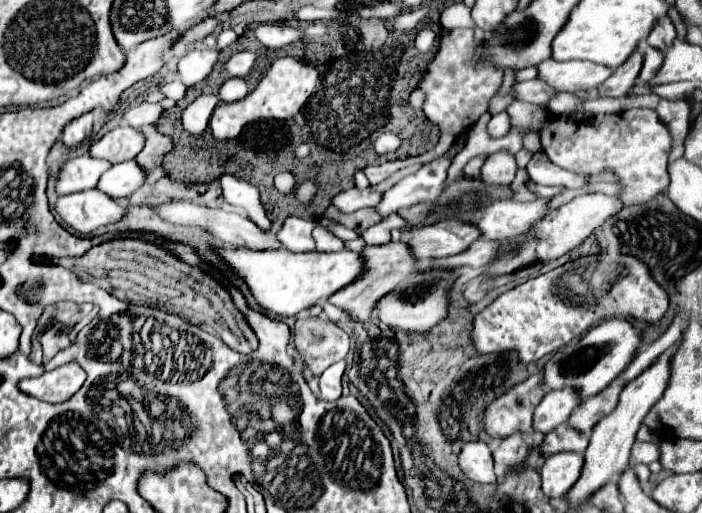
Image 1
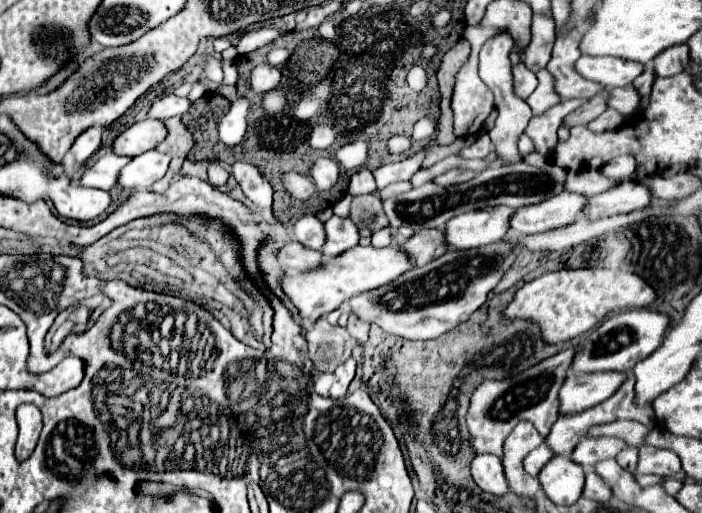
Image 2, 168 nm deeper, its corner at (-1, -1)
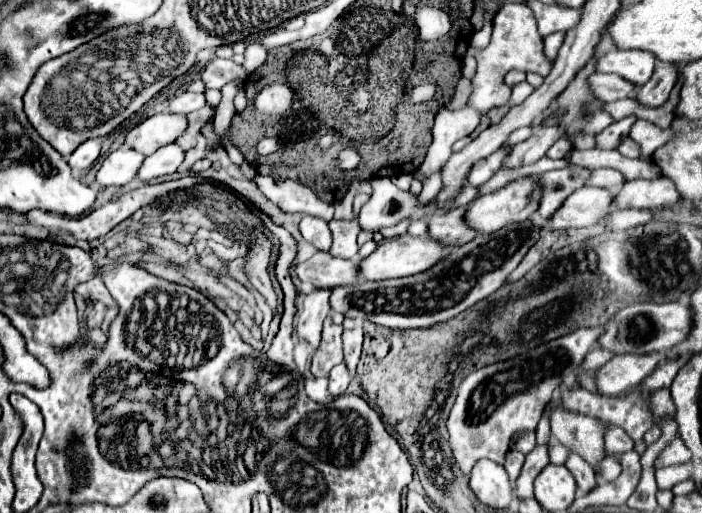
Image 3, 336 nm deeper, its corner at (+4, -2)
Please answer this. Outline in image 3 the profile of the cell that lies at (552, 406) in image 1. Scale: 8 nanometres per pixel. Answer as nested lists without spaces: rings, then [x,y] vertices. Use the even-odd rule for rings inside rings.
[[[620,354],[596,372],[596,390],[600,396],[618,396],[636,386],[650,374],[666,354]]]

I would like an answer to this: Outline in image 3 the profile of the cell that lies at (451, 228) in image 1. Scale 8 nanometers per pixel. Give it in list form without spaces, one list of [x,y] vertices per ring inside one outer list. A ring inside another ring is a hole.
[[[518,178],[518,180],[510,182],[508,186],[496,190],[496,192],[490,192],[490,194],[476,198],[468,206],[468,210],[464,214],[464,222],[476,234],[492,234],[492,232],[500,230],[502,226],[528,220],[528,216],[534,214],[536,208],[538,208],[538,190],[534,190],[534,182],[530,182],[530,178]]]

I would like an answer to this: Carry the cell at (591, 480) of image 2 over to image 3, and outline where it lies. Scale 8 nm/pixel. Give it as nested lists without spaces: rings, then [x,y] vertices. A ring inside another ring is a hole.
[[[574,452],[570,454],[570,458],[566,460],[566,464],[564,464],[570,472],[572,472],[572,476],[576,478],[576,484],[578,484],[578,490],[582,492],[582,494],[588,494],[588,492],[592,492],[594,488],[596,488],[596,474],[594,474],[594,470],[590,468],[590,464],[588,462],[582,462],[582,458],[578,458]]]

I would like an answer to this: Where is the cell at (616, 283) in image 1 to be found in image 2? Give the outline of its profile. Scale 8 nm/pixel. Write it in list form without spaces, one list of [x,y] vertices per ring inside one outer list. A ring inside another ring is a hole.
[[[561,269],[525,283],[515,293],[515,299],[505,307],[505,317],[531,319],[539,325],[547,343],[561,343],[587,333],[595,325],[599,325],[611,311],[649,307],[655,297],[655,291],[639,275],[629,271]]]

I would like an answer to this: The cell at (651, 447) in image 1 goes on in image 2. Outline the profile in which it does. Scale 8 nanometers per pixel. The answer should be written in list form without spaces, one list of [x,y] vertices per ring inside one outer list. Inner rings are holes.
[[[627,447],[627,449],[623,449],[615,459],[617,459],[617,463],[619,463],[623,469],[627,469],[629,473],[633,473],[635,467],[637,467],[637,447]]]

